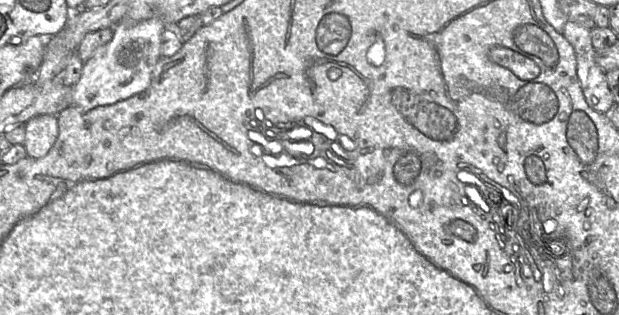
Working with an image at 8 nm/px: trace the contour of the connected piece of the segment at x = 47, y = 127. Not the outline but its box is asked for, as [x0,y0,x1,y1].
[24,114,58,158]

